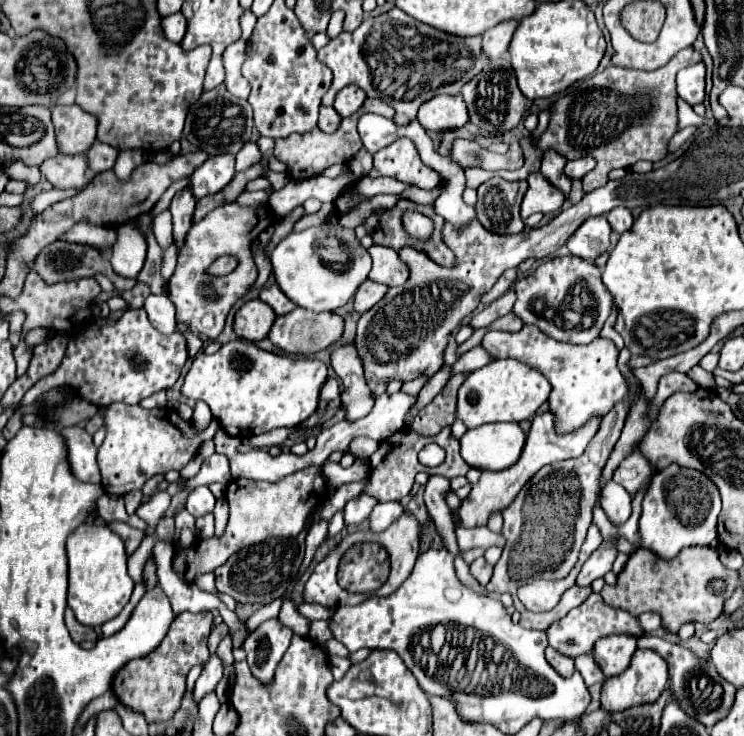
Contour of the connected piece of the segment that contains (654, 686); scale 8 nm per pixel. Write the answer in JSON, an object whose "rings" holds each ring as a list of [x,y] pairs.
{"rings":[[[637,650],[633,654],[633,660],[631,660],[629,668],[623,674],[605,680],[603,692],[601,692],[601,706],[605,710],[619,712],[619,710],[627,710],[627,708],[639,706],[639,704],[655,702],[661,696],[663,686],[667,682],[669,682],[669,666],[667,666],[665,658],[655,654],[655,650]]]}

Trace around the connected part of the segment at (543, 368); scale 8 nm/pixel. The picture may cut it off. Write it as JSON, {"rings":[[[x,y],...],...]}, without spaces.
{"rings":[[[523,326],[521,332],[513,334],[487,330],[481,346],[494,359],[512,358],[537,368],[551,382],[553,390],[549,396],[549,410],[557,416],[557,430],[561,434],[583,426],[595,414],[605,416],[615,406],[615,402],[619,402],[623,394],[627,394],[627,382],[617,368],[619,350],[611,340],[595,338],[587,346],[577,346],[547,338],[535,326]]]}

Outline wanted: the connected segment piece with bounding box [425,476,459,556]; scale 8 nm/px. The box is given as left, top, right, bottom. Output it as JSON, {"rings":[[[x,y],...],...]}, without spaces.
{"rings":[[[431,476],[427,486],[425,486],[425,504],[429,510],[429,516],[433,518],[437,532],[453,556],[459,554],[459,546],[455,540],[455,524],[453,524],[453,514],[447,506],[447,494],[449,494],[449,480],[443,476]]]}

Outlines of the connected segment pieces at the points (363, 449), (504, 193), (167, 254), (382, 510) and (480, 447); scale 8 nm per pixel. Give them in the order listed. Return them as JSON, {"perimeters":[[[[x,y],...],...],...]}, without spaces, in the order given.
{"perimeters":[[[[361,436],[361,438],[351,440],[349,450],[351,450],[351,454],[353,454],[355,458],[363,458],[363,460],[367,460],[367,458],[377,450],[377,442],[371,440],[371,438],[363,438],[363,436]]],[[[491,178],[477,188],[477,220],[493,234],[519,234],[525,230],[521,220],[521,200],[527,182],[507,182]]],[[[173,244],[167,250],[163,250],[163,268],[161,268],[163,280],[169,280],[171,278],[171,274],[175,272],[175,264],[177,264],[177,248]]],[[[385,502],[377,504],[369,516],[369,524],[373,532],[383,532],[403,514],[403,506],[399,502]]],[[[487,424],[463,434],[461,456],[479,470],[505,470],[513,466],[525,446],[525,434],[519,424]]]]}

